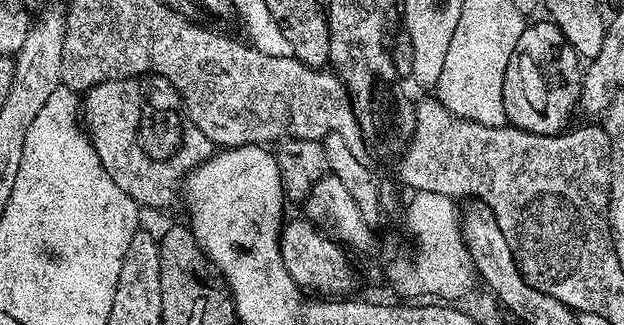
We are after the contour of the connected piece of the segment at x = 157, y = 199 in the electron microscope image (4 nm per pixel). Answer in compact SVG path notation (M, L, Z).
M138 75L131 79L107 79L94 85L82 99L82 123L92 140L92 148L102 161L102 169L110 173L110 181L122 189L141 208L168 207L177 202L184 179L199 163L205 163L214 154L214 145L194 121L184 114L180 95L160 75Z

